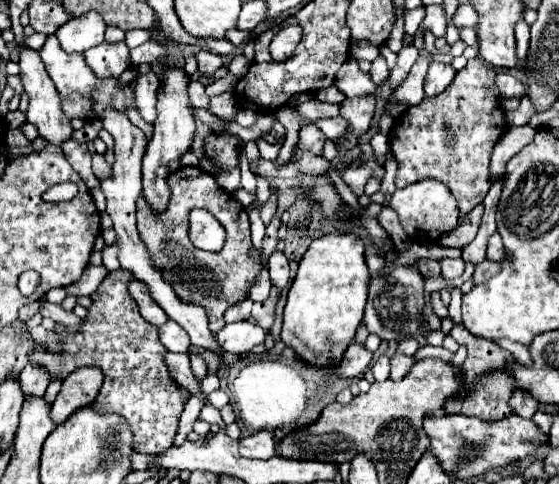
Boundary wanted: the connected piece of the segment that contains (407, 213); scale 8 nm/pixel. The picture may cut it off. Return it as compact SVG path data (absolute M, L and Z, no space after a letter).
M422 179L418 183L408 185L406 189L396 189L394 195L390 197L390 207L398 213L406 235L413 242L420 239L424 241L426 238L438 240L442 233L448 233L458 225L460 217L454 195L438 179Z

